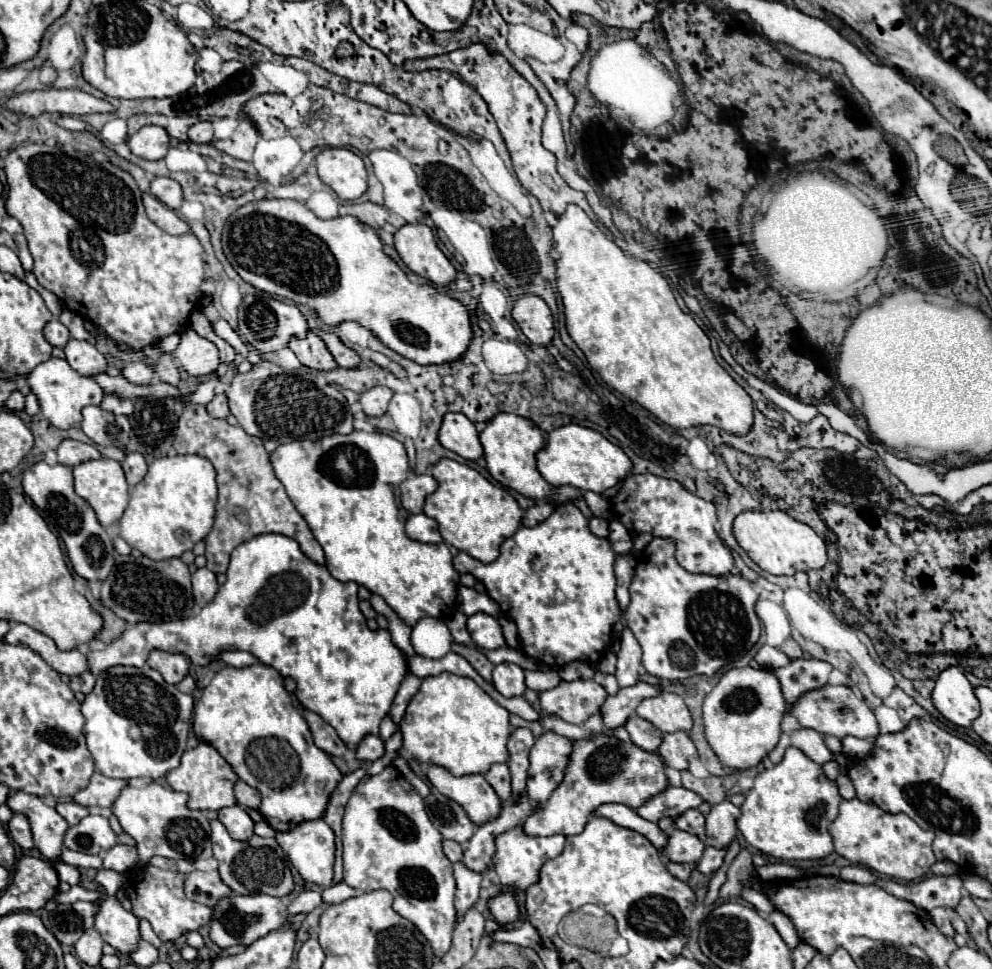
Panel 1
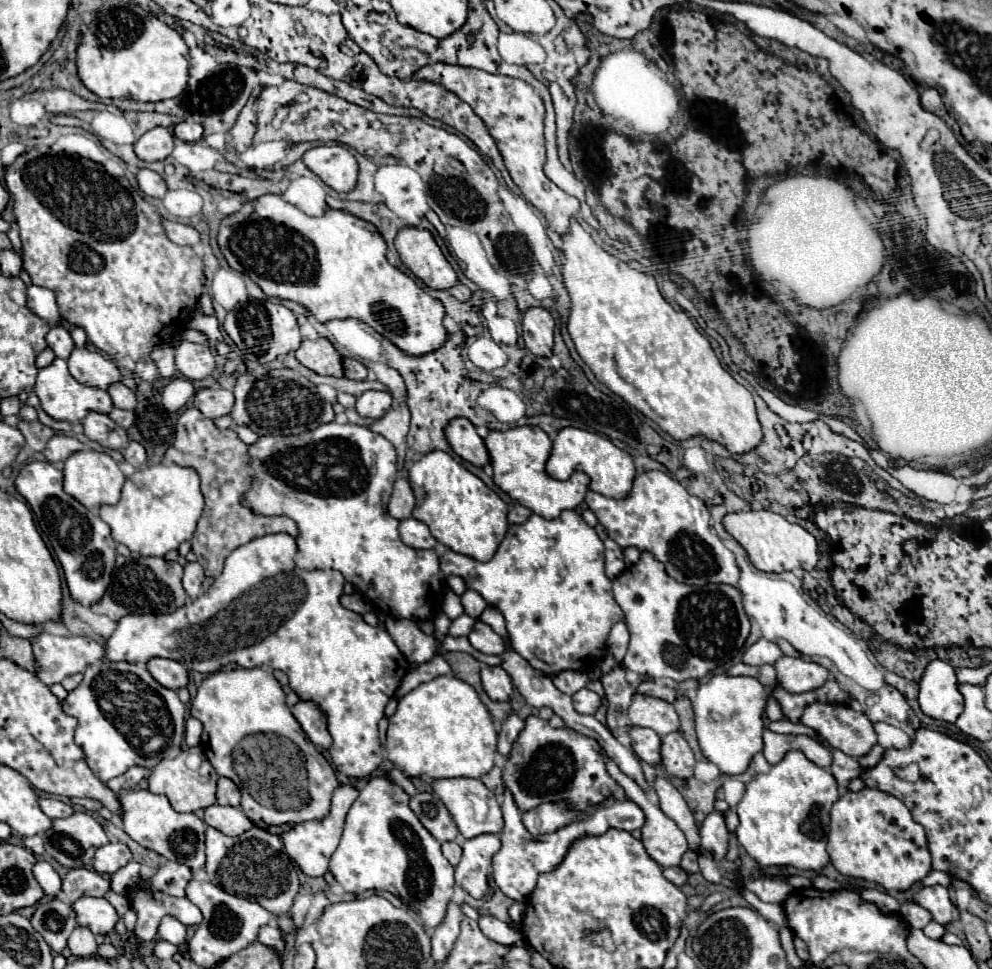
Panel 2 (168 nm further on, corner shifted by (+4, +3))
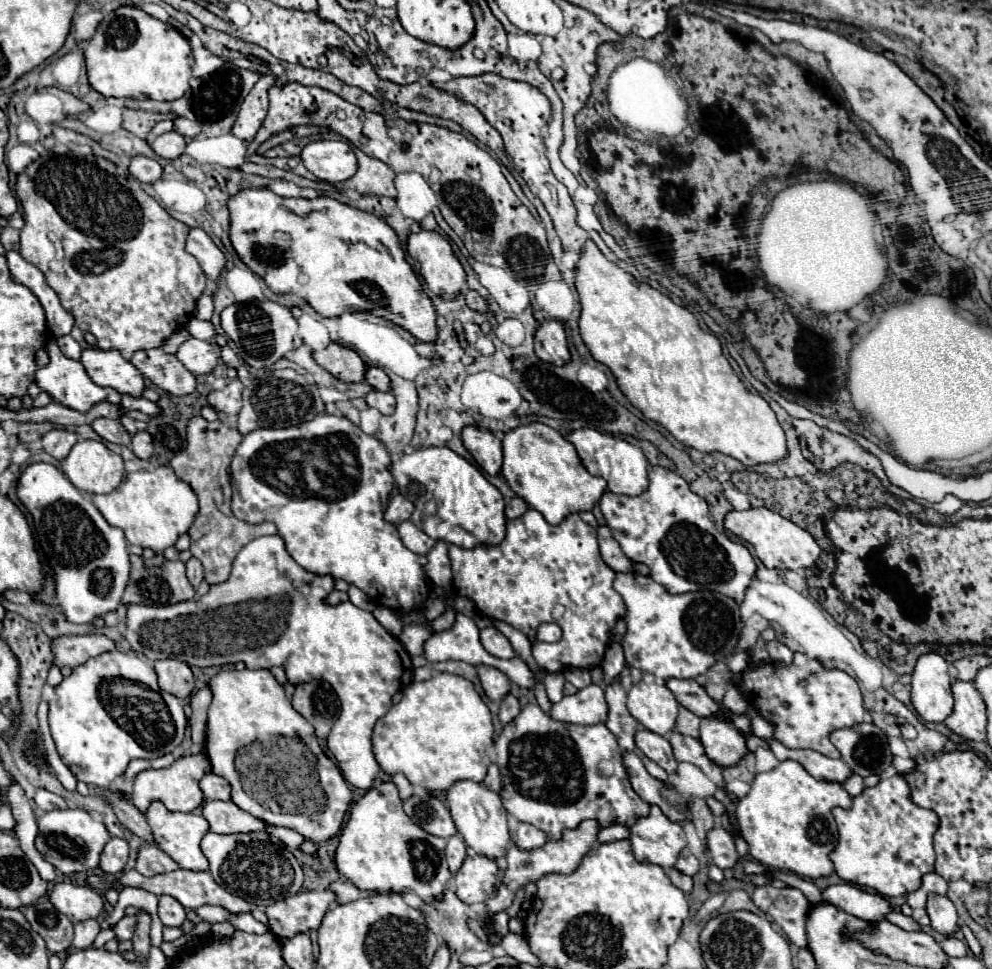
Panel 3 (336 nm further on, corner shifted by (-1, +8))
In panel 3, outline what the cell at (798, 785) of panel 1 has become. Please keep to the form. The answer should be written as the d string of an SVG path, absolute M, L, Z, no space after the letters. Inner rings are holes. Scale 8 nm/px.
M783 761L779 767L767 773L759 773L751 783L751 791L739 801L735 815L739 823L739 831L743 839L749 843L749 855L769 869L793 871L803 879L819 879L829 877L833 873L833 863L829 853L835 851L837 845L837 825L831 815L833 807L851 809L851 797L839 783L827 783L813 779L801 763Z

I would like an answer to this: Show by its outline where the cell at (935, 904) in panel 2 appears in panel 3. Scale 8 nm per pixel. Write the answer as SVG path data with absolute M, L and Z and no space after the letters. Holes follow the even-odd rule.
M929 895L927 901L927 915L931 919L931 927L949 937L957 931L957 911L953 907L953 903L949 901L949 897L941 897L941 895Z

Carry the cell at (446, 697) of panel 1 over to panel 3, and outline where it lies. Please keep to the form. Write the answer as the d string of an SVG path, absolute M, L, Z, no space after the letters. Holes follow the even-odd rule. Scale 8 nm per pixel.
M437 673L435 677L411 683L403 689L401 701L395 703L373 727L373 755L379 763L381 771L387 775L405 775L411 785L419 785L427 791L447 791L455 781L475 781L481 783L485 779L487 767L491 765L489 753L493 747L493 721L491 711L481 701L475 687L451 673Z

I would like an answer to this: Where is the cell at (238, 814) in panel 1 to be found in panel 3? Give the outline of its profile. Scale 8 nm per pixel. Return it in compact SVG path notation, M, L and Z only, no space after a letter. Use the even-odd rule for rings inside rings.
M205 801L203 817L207 819L209 829L219 835L251 833L265 829L265 823L261 819L239 809L233 801Z

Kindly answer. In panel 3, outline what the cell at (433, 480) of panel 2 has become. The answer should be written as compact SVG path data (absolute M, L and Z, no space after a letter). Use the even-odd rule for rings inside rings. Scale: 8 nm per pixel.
M427 447L403 453L399 461L389 465L389 473L395 479L397 491L415 505L411 521L431 539L465 549L475 545L499 545L499 541L503 541L507 525L503 495L479 473L477 467L449 447Z

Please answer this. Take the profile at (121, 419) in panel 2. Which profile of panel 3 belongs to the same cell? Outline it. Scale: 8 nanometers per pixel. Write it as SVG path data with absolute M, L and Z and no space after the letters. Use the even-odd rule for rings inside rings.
M123 415L121 423L123 423L123 427L127 429L127 433L129 433L129 435L135 435L135 433L139 433L139 431L145 431L145 429L147 429L147 423L137 421L137 419L129 417L129 415Z

